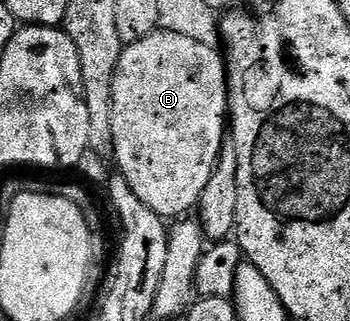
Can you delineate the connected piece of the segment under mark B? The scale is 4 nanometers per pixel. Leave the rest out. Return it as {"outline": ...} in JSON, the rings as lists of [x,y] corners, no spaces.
{"outline":[[[157,28],[153,34],[137,42],[125,45],[122,56],[118,60],[118,68],[114,72],[114,108],[112,109],[112,123],[114,124],[114,159],[118,165],[118,173],[130,184],[134,196],[146,204],[160,218],[165,220],[180,220],[197,209],[200,205],[202,188],[206,188],[210,180],[210,172],[214,172],[214,164],[220,155],[222,144],[226,140],[226,119],[228,118],[228,72],[226,58],[217,47],[206,47],[197,40],[190,40],[181,33],[170,32]]]}

